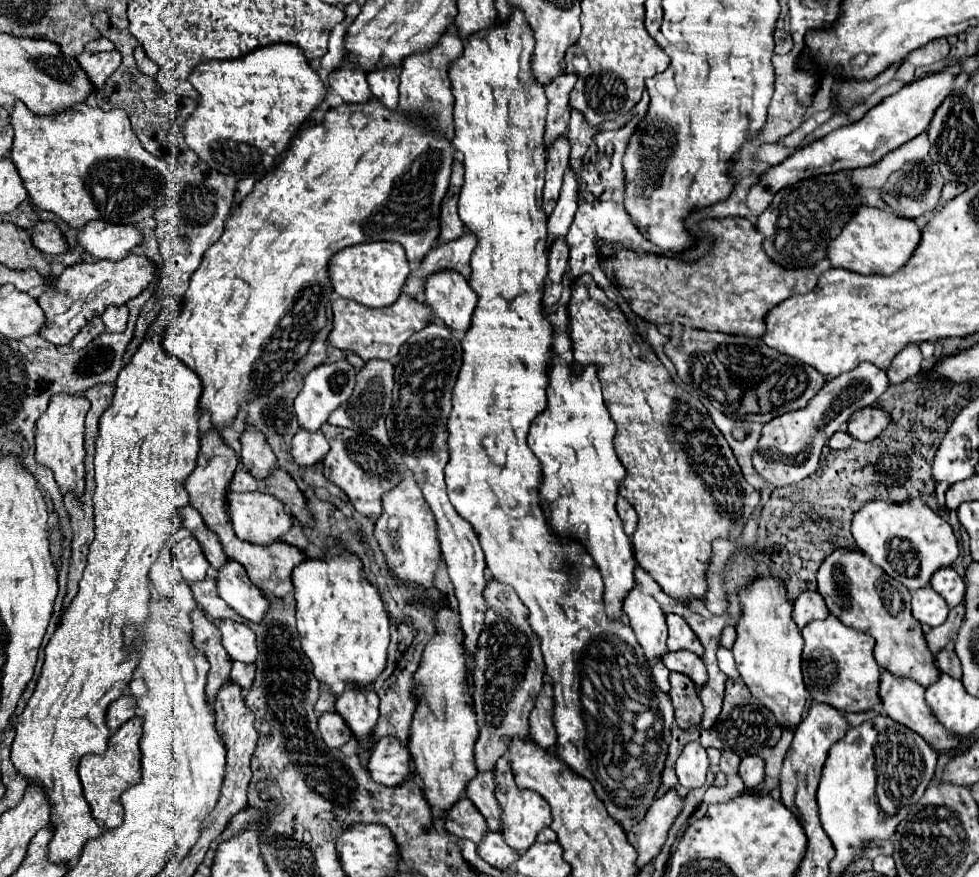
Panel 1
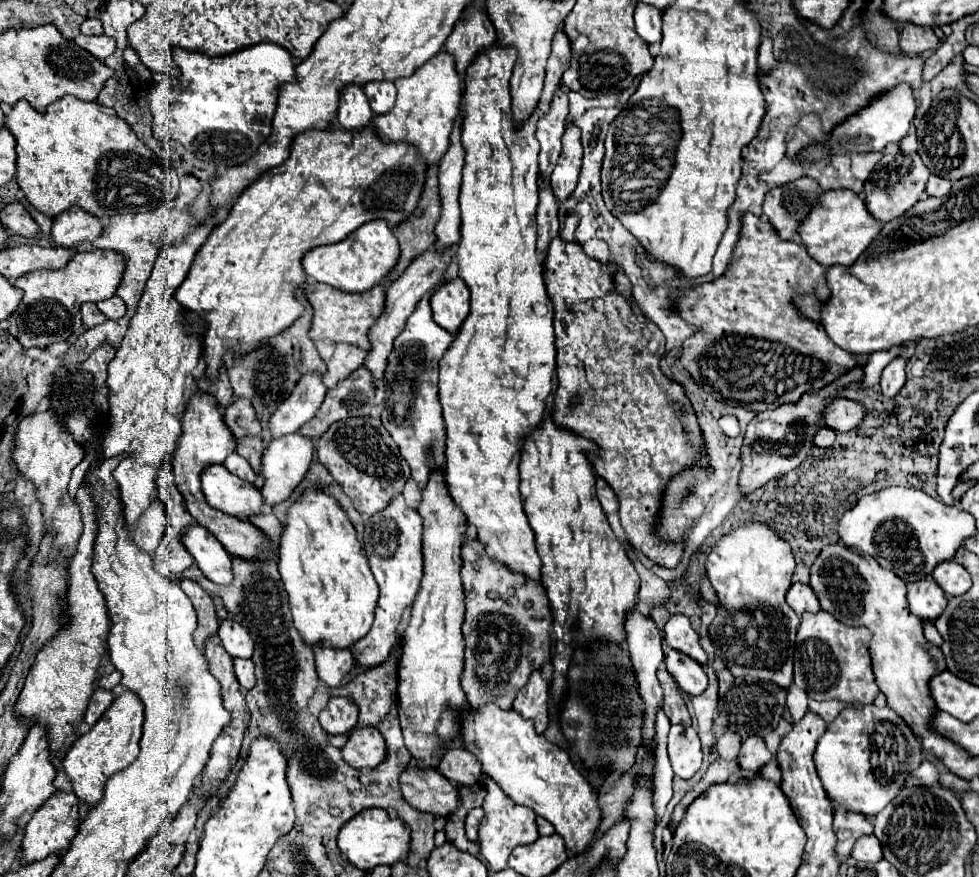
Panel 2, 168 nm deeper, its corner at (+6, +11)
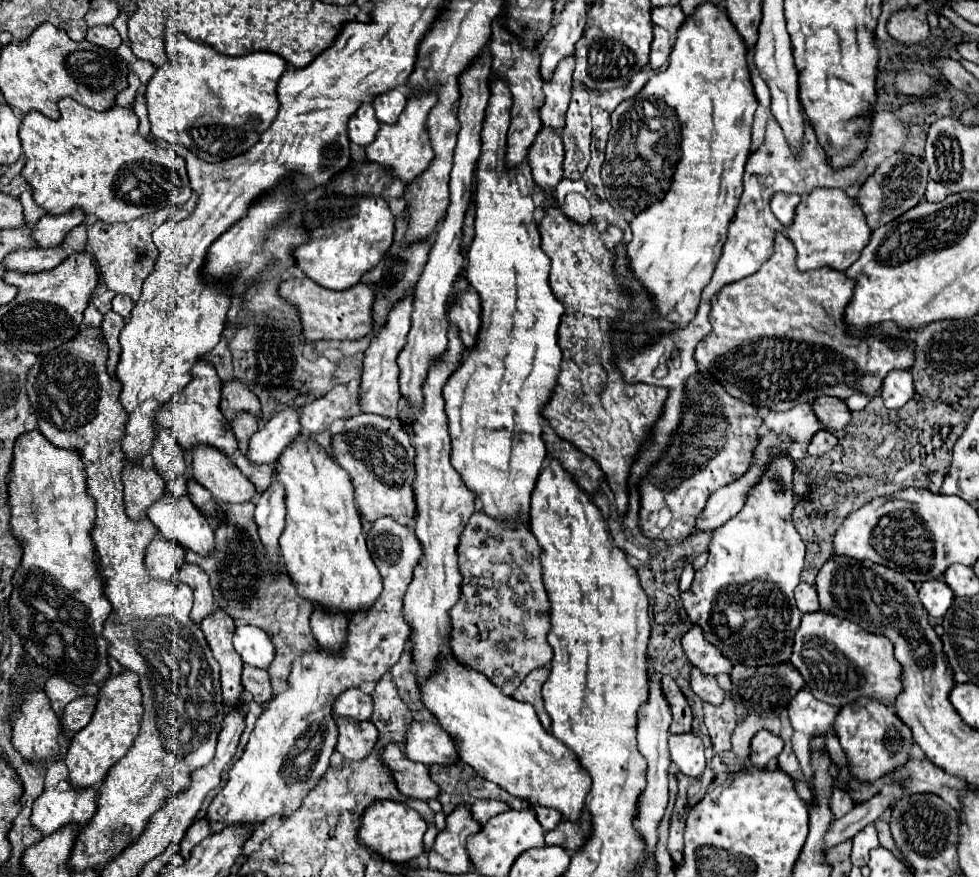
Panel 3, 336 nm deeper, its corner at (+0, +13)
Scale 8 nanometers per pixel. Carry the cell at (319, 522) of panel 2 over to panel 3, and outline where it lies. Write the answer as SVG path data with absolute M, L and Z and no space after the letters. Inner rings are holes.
M300 434L292 438L286 450L278 456L274 470L276 480L286 492L286 526L280 536L282 560L298 594L312 600L314 606L332 612L312 612L310 626L316 642L324 648L340 650L346 642L348 618L334 612L350 616L356 610L372 606L382 592L382 578L366 548L354 486L346 470L342 470L320 444L312 438L304 440Z

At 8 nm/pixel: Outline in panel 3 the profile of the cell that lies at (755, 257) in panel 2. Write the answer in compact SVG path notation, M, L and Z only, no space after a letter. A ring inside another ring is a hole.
M778 234L772 258L756 274L724 286L724 290L712 298L712 334L698 344L694 358L716 376L728 394L770 410L788 410L798 402L812 402L820 394L846 400L862 392L872 400L890 370L912 368L916 342L910 330L898 330L894 322L882 322L882 326L874 326L874 334L864 334L864 338L854 342L844 322L844 310L850 304L852 290L854 280L828 266L800 272L794 260L794 244L784 238L784 234Z

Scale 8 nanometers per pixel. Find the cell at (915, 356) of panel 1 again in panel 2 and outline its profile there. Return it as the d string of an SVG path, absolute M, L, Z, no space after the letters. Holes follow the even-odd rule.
M894 358L882 372L882 380L880 380L880 386L882 386L882 392L892 398L894 394L900 392L900 388L904 386L906 382L906 374L904 374L904 368L906 368L906 360L904 358Z

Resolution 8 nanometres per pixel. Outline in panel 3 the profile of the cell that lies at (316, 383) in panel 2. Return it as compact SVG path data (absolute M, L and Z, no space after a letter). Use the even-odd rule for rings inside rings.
M286 408L264 424L252 438L246 458L252 464L274 464L286 444L300 434L300 418L294 408Z

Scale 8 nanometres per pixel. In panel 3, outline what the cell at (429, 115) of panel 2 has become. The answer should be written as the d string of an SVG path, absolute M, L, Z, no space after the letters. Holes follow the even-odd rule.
M434 90L430 94L420 94L420 96L408 98L404 114L400 116L400 120L396 124L392 124L392 126L380 124L376 140L370 146L366 146L366 160L384 166L386 172L390 172L392 176L398 176L406 184L414 182L428 168L428 164L434 158L430 138L426 132L426 118L428 118L428 112L432 110L434 104L436 104Z

